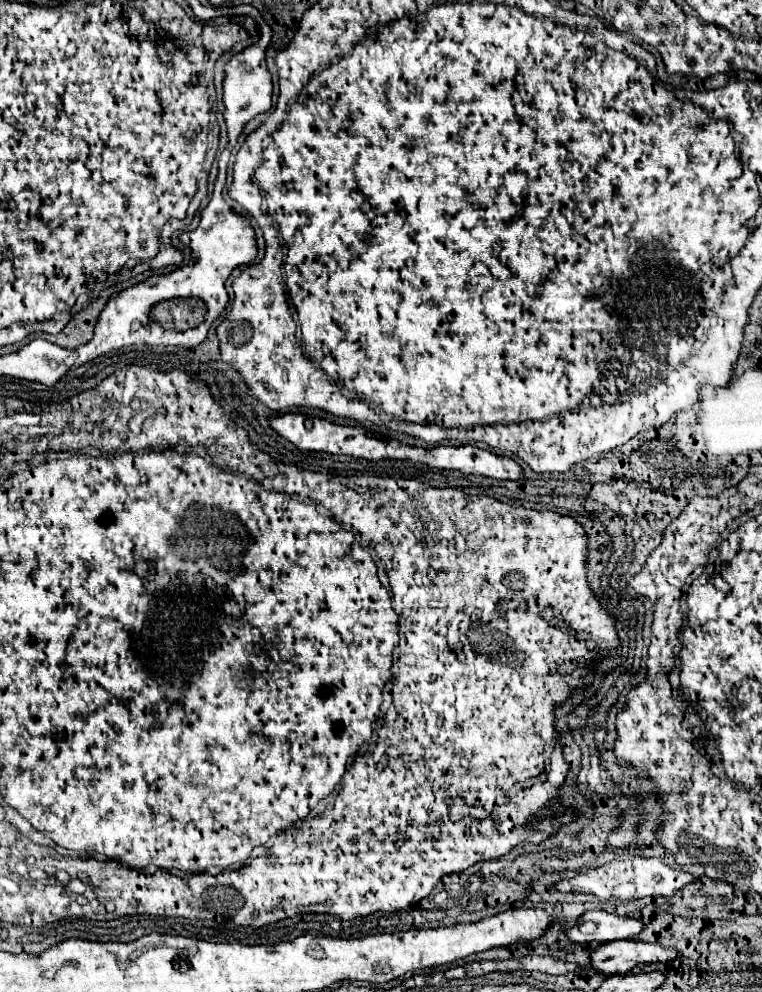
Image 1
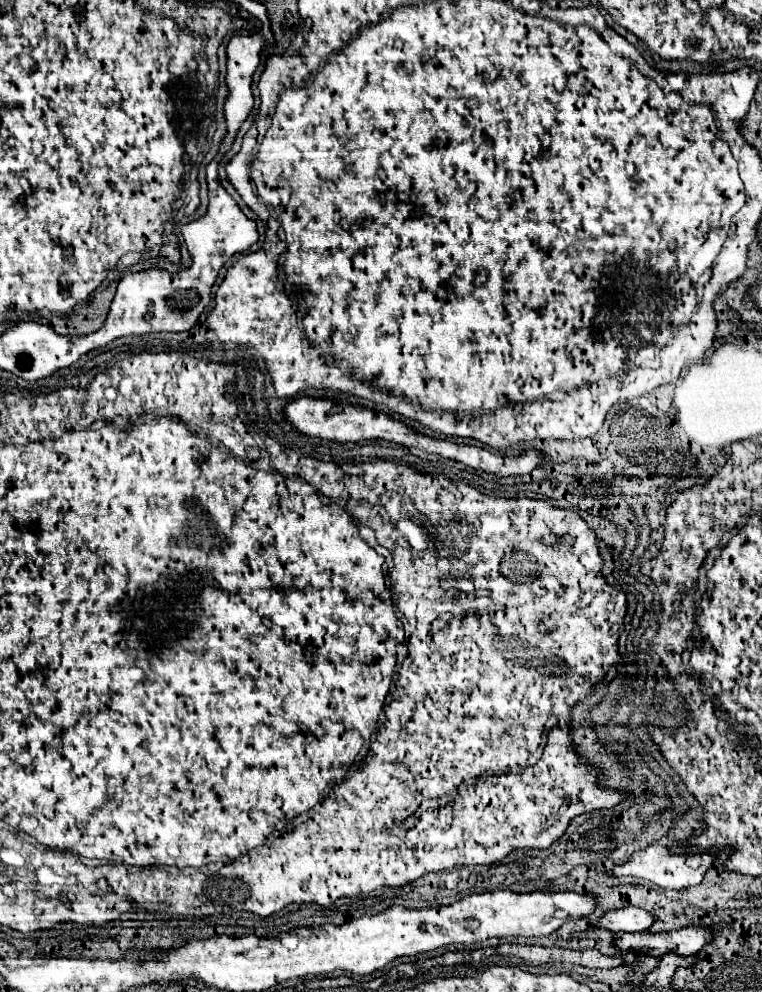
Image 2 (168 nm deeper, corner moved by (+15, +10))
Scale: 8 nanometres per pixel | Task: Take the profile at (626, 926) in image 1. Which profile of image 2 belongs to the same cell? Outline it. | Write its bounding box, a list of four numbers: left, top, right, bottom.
[597,906,653,932]

